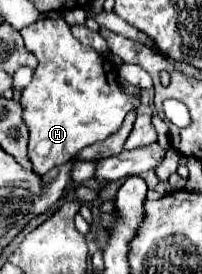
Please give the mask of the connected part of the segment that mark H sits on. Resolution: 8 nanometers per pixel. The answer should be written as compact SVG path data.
M56 18L56 20L40 20L32 26L26 26L20 30L26 48L36 54L38 58L38 68L34 70L32 84L24 88L24 98L20 100L24 110L24 122L30 128L30 144L28 144L28 158L32 162L32 170L42 176L50 168L66 164L72 160L82 148L106 140L110 134L118 132L122 126L124 118L128 112L138 110L140 106L140 96L128 96L126 92L120 90L116 76L114 76L114 66L108 62L108 58L102 58L96 50L80 44L72 32L66 20Z

